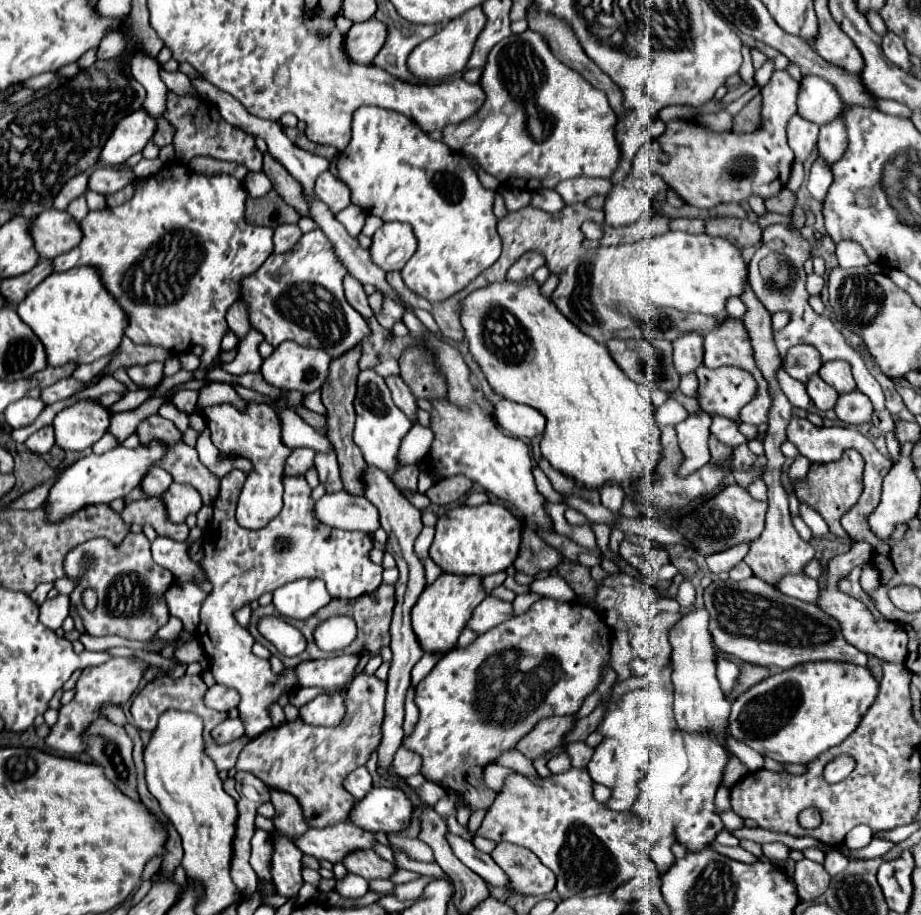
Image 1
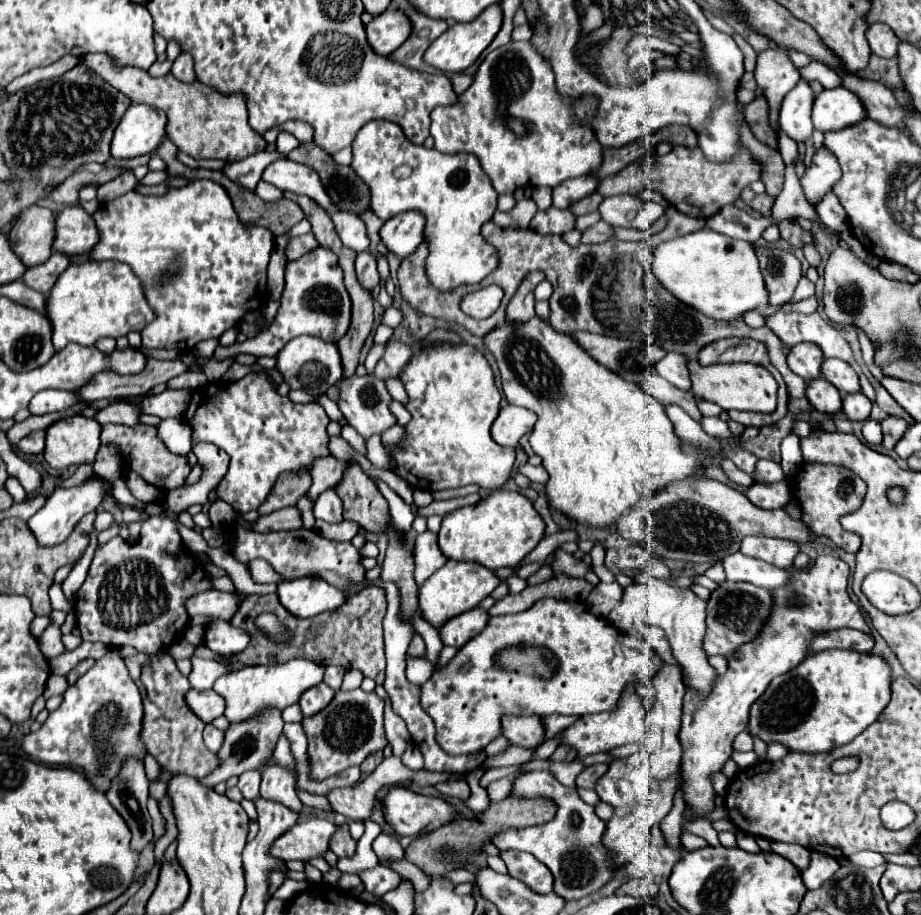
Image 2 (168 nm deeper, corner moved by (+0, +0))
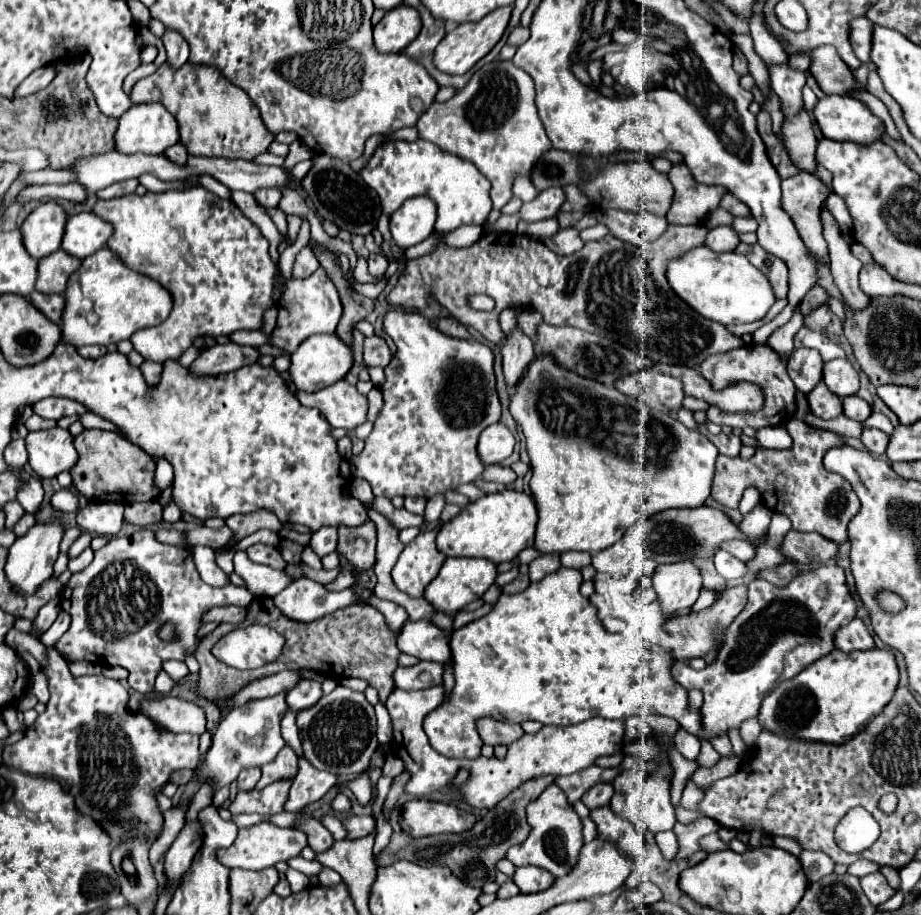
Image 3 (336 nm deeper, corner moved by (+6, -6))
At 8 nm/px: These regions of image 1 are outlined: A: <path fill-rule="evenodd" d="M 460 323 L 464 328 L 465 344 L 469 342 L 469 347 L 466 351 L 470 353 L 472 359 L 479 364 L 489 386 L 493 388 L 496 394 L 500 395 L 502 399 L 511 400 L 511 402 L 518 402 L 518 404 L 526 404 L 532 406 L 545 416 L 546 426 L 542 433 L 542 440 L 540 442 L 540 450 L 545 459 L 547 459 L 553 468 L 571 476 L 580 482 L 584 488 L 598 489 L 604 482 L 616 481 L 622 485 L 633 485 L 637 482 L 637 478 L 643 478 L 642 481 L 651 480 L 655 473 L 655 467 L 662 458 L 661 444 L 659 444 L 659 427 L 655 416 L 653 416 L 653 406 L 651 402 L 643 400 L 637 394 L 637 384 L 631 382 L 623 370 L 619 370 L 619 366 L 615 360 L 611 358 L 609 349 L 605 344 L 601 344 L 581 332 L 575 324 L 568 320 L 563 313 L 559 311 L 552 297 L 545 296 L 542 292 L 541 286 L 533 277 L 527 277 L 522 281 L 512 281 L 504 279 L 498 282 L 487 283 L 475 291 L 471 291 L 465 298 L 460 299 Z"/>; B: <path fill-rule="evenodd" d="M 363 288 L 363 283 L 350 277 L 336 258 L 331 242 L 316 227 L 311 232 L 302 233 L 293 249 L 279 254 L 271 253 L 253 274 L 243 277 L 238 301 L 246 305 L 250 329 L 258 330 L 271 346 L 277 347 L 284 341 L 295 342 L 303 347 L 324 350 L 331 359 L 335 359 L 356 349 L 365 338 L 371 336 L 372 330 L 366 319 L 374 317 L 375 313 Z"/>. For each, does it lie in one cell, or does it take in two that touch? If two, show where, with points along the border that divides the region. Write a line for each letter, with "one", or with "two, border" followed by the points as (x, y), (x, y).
A: one
B: two, border (347, 272), (342, 280), (344, 297), (353, 308), (366, 318)

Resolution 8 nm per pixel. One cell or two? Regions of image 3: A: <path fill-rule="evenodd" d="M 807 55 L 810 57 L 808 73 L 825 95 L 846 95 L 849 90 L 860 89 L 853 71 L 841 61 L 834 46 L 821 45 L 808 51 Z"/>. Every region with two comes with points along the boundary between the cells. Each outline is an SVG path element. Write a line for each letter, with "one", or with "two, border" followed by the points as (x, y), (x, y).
A: one

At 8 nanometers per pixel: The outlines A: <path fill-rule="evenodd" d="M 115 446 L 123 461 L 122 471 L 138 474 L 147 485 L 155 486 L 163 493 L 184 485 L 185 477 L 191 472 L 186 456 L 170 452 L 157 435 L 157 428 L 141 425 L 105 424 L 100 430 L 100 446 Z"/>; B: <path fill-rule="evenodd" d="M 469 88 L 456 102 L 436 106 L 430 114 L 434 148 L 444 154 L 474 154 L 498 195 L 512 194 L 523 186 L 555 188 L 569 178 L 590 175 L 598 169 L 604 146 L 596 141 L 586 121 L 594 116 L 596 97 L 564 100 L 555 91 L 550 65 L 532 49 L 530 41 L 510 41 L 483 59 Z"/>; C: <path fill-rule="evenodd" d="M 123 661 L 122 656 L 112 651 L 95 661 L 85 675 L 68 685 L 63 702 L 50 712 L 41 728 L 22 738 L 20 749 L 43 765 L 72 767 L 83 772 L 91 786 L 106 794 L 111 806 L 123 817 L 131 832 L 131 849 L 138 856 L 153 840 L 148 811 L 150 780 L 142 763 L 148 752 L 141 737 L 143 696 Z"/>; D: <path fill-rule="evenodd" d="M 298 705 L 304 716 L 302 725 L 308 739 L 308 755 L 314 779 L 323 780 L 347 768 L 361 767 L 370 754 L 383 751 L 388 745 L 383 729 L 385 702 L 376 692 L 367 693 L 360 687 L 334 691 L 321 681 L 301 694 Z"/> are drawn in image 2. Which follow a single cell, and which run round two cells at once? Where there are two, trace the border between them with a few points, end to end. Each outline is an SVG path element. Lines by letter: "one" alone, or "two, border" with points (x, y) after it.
A: one
B: one
C: two, border (141, 761), (130, 757), (121, 766), (118, 775), (112, 781), (106, 793)
D: two, border (336, 691), (333, 697), (321, 709), (304, 717)

